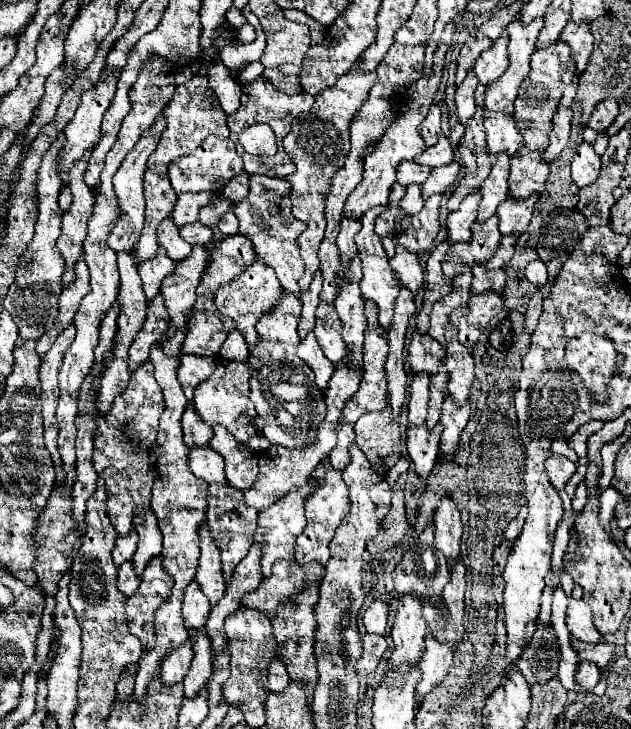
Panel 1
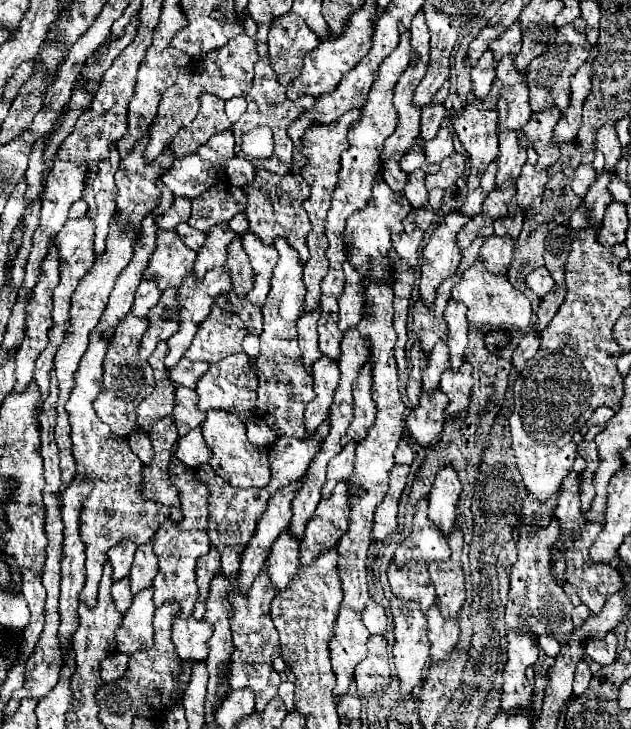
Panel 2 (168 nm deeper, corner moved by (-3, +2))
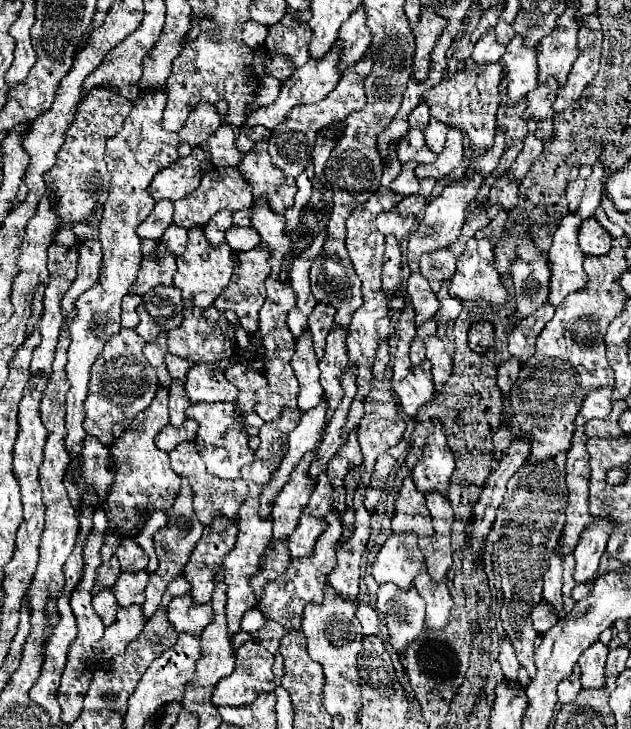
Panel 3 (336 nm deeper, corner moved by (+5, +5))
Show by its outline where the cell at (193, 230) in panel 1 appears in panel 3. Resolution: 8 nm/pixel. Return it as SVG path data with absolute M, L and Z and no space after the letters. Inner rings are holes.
M169 225L167 227L167 231L163 233L163 237L161 237L161 241L163 243L167 243L167 247L171 247L171 251L175 253L175 255L183 255L183 251L187 249L187 229L183 229L183 227L179 227L179 225Z

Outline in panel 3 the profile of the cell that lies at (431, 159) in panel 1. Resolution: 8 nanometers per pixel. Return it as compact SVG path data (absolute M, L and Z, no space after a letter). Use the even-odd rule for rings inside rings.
M431 117L427 129L425 129L425 141L427 141L427 147L431 147L433 153L441 153L443 147L445 147L445 135L447 135L447 127L443 123L439 123L437 119Z

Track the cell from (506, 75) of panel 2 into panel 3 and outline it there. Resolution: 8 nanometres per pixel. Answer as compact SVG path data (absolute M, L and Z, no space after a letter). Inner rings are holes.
M515 35L507 45L507 51L501 59L505 65L507 97L511 103L525 99L537 87L537 67L535 67L535 49L523 47L523 39Z

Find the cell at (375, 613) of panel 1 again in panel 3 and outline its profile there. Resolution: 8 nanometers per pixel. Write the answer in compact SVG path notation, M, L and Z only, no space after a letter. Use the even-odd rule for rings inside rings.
M359 605L357 607L357 619L363 625L363 635L370 636L379 633L379 617L375 613L375 609L371 609L369 605Z

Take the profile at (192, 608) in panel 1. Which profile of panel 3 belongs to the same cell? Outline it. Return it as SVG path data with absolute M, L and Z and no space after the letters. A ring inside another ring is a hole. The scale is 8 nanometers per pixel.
M215 519L211 527L203 529L203 537L197 541L183 575L191 583L193 603L209 603L215 589L213 577L223 567L223 557L229 555L235 545L237 525L227 523L227 519Z

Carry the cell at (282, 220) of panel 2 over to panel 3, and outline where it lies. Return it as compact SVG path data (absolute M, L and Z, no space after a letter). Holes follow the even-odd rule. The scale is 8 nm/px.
M257 143L237 165L237 169L251 185L253 201L265 197L269 209L277 215L285 215L285 211L293 207L293 197L297 193L295 179L275 171L267 153L267 143Z

